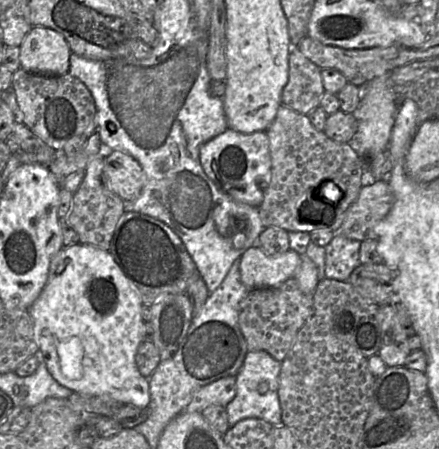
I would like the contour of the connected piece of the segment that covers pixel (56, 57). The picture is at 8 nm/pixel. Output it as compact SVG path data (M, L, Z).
M33 26L23 39L20 66L27 72L42 75L63 75L69 71L71 50L57 31Z

